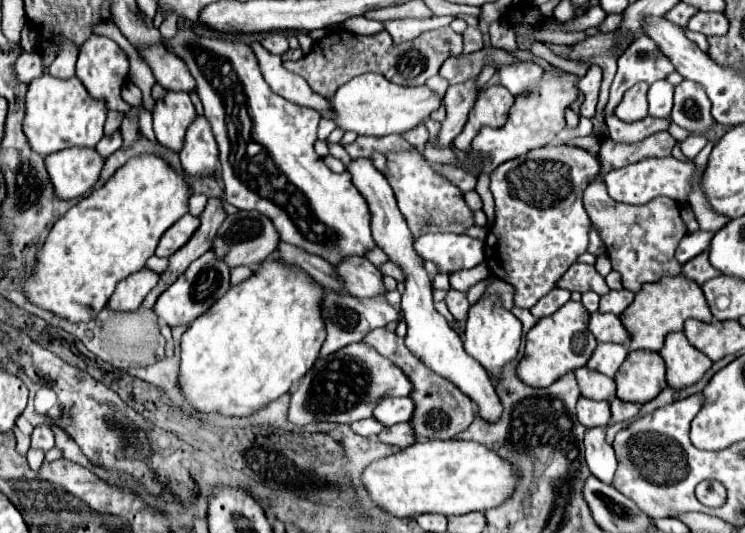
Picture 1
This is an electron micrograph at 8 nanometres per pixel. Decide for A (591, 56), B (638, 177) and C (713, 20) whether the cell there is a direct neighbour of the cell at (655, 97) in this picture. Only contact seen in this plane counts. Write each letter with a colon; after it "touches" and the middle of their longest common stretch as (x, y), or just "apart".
A: apart
B: apart
C: apart

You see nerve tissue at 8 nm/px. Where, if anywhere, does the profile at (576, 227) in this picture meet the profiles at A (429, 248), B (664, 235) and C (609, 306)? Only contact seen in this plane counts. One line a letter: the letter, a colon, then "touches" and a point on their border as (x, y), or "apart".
A: touches (484, 249)
B: touches (582, 200)
C: apart

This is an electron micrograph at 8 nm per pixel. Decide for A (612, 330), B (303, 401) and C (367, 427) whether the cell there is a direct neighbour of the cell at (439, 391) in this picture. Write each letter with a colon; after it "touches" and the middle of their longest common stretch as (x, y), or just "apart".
A: apart
B: touches (392, 362)
C: apart

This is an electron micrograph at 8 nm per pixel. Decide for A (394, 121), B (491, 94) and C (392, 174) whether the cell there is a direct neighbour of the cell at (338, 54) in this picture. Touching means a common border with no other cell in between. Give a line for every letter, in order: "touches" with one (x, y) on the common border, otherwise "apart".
A: touches (378, 74)
B: apart
C: apart

